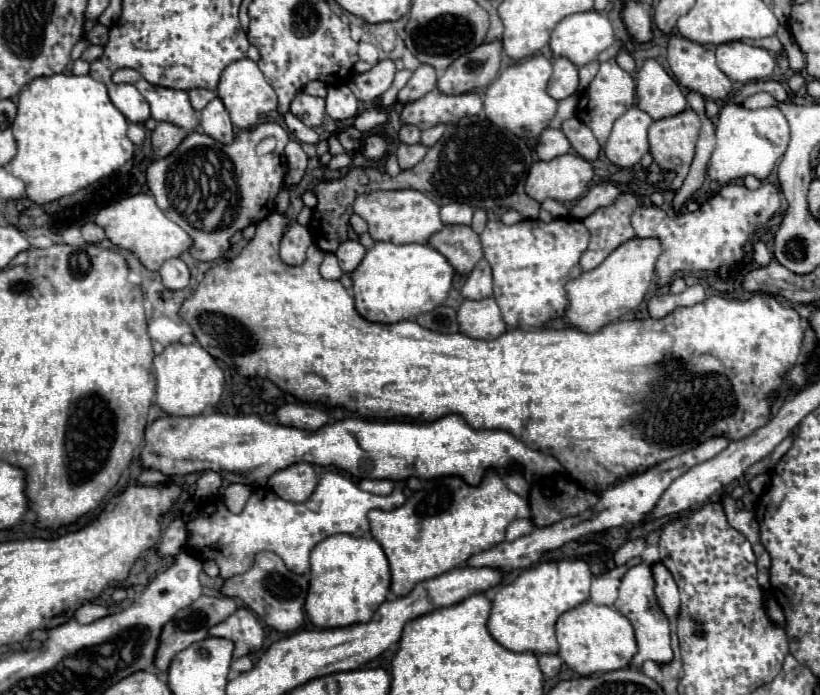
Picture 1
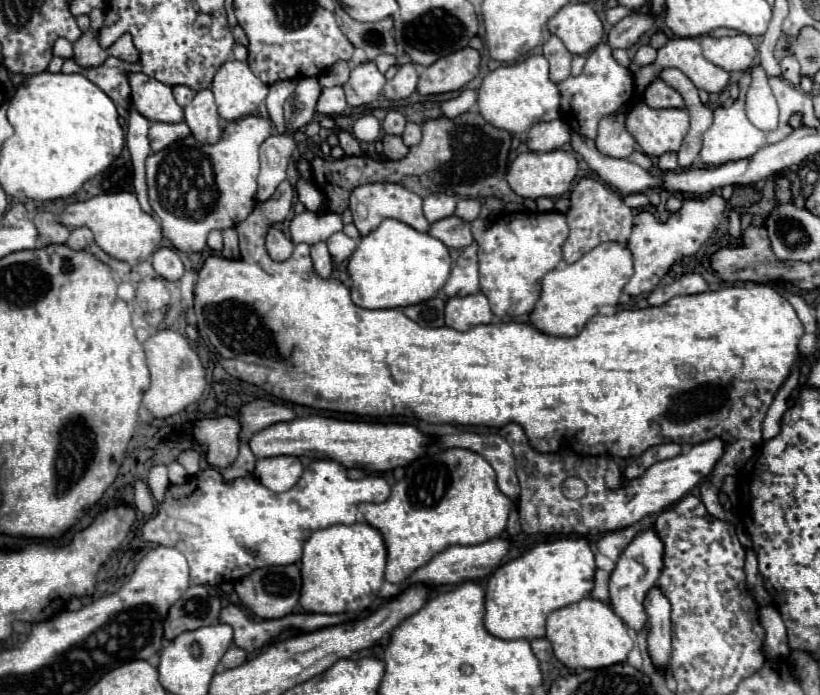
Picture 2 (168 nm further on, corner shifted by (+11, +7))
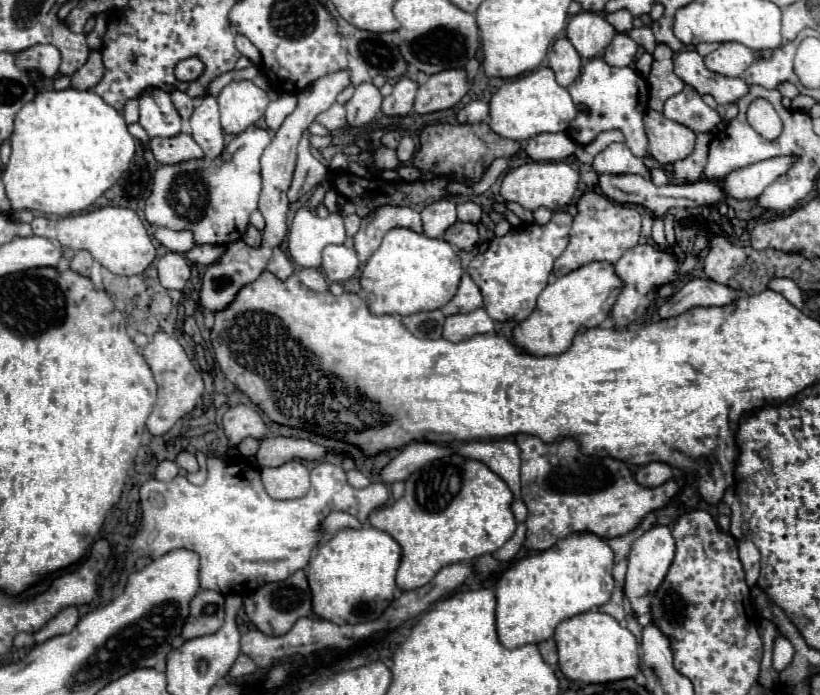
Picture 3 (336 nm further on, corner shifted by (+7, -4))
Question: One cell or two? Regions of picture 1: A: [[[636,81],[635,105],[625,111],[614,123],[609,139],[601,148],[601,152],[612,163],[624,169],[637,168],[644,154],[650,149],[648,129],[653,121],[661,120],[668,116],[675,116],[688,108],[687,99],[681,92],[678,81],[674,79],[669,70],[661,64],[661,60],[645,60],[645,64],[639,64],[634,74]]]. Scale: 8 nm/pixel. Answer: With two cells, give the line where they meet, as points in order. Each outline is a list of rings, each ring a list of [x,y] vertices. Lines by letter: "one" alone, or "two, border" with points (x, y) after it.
A: two, border (635, 104), (644, 111), (654, 120)

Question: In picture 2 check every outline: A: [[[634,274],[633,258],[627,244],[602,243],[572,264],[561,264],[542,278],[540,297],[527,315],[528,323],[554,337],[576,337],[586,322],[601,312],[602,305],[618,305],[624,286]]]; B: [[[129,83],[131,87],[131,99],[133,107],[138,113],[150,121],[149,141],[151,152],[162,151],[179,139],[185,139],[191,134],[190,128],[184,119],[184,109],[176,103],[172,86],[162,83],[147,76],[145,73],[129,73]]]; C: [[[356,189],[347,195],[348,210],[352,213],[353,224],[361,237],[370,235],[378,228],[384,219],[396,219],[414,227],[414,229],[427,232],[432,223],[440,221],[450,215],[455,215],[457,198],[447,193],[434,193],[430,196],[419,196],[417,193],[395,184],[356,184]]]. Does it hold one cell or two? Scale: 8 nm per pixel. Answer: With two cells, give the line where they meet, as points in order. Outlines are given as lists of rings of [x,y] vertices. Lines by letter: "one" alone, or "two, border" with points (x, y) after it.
A: one
B: two, border (150, 122), (166, 122), (182, 122)
C: two, border (424, 197), (421, 208), (423, 216), (429, 225)

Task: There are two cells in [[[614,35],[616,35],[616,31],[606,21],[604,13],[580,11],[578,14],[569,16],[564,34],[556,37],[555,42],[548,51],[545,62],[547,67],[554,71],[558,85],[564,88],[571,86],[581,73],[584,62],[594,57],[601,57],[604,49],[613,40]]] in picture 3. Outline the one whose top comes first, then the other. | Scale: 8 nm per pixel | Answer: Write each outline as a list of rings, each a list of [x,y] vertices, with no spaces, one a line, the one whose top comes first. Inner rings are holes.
[[[580,11],[569,16],[563,35],[570,40],[585,62],[601,57],[616,31],[606,21],[604,13]]]
[[[562,35],[551,45],[545,64],[554,71],[558,85],[568,88],[581,73],[584,61],[570,40]]]

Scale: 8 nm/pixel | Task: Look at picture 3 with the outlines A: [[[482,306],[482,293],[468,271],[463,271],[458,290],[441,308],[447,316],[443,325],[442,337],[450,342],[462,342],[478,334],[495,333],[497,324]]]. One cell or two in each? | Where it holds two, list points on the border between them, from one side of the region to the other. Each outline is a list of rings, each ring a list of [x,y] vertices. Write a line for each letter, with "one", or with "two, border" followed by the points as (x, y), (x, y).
A: two, border (479, 308), (454, 313), (447, 317)

